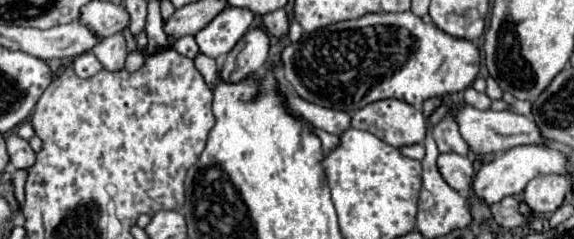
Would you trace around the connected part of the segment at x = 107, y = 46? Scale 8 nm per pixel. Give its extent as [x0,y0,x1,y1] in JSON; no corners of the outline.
[91,33,127,71]

